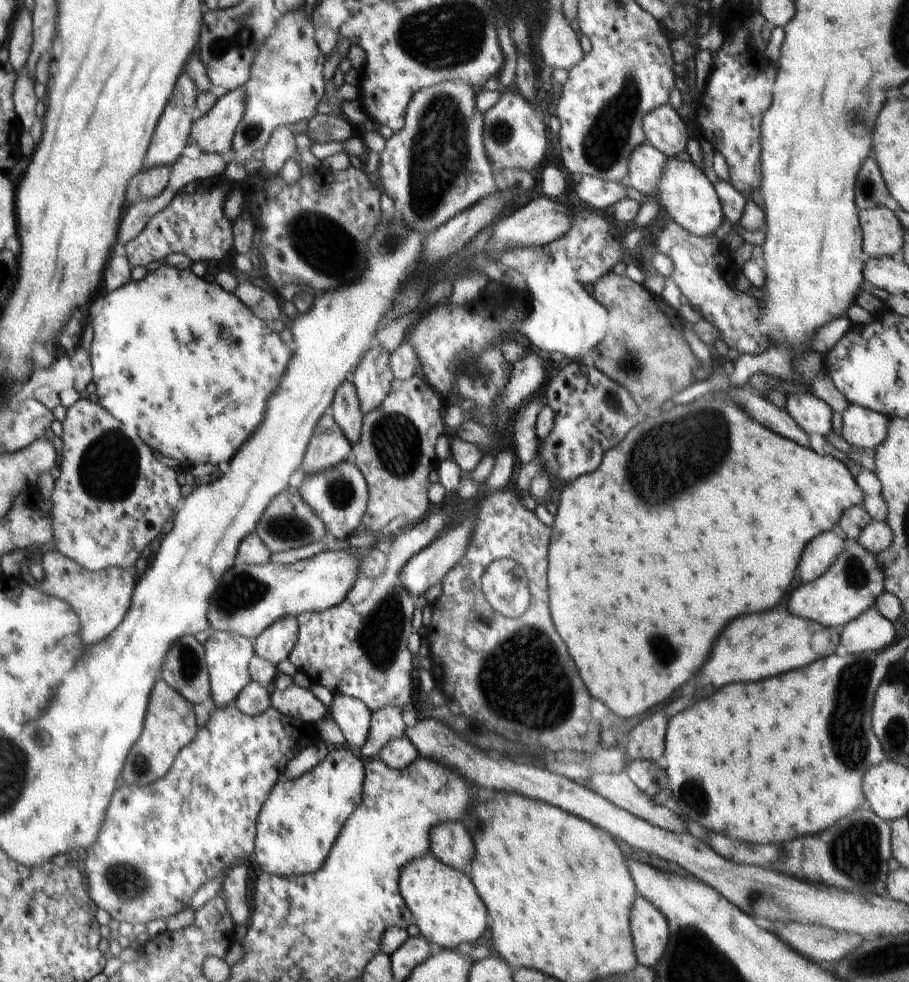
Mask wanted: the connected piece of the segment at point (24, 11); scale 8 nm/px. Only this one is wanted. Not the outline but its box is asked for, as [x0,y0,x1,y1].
[8,6,34,73]

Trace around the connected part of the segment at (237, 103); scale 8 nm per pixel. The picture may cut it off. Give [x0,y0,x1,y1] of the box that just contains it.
[190,88,246,163]

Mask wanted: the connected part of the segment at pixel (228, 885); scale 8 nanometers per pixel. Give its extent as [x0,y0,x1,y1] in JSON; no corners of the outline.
[219,862,251,924]

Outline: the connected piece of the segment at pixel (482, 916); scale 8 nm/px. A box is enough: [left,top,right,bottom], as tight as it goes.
[398,854,487,949]

